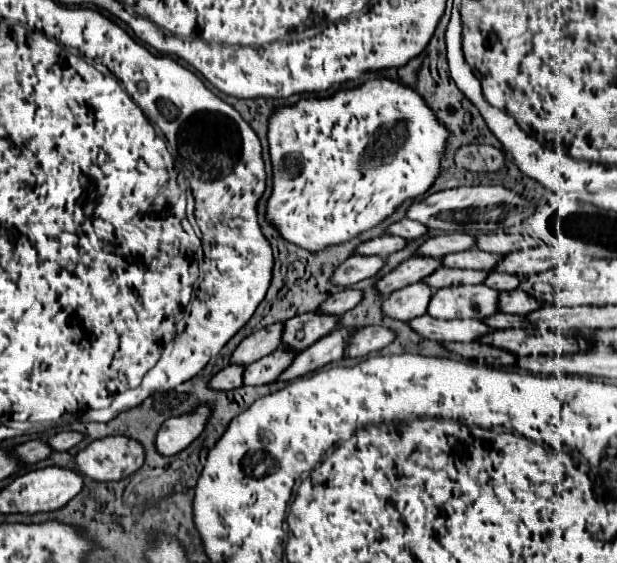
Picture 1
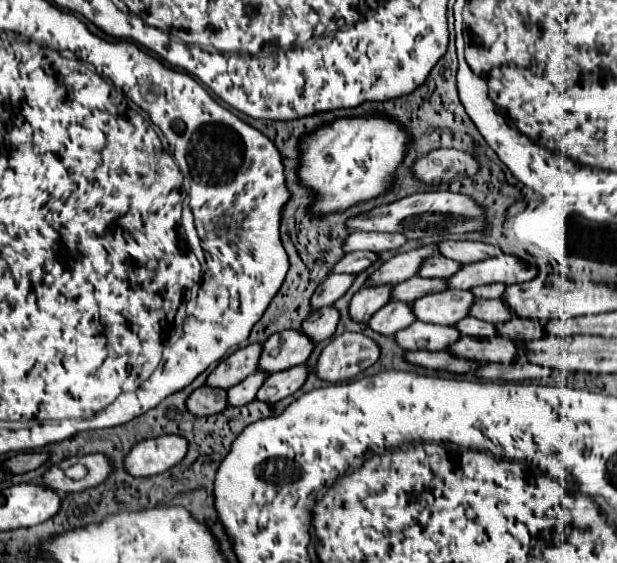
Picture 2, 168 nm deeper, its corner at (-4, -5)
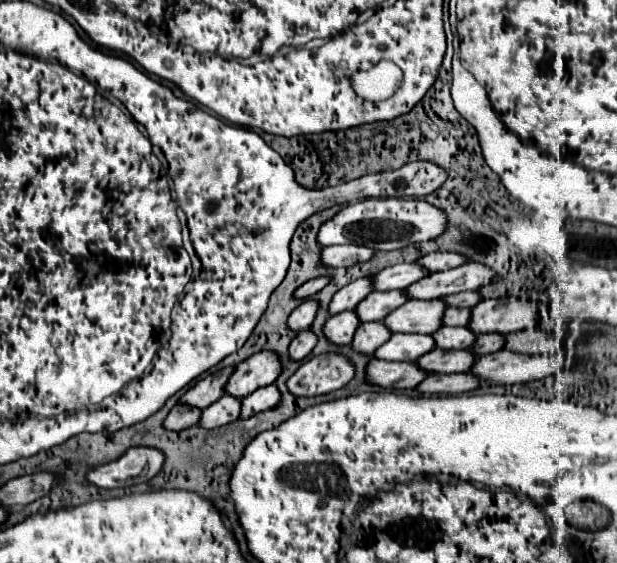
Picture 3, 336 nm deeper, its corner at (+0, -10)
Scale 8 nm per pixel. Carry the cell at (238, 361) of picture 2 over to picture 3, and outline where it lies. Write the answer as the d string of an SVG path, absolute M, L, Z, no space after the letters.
M227 366L227 368L217 370L215 374L205 376L203 380L199 380L193 388L189 388L183 394L181 402L195 406L195 408L207 408L209 404L217 402L225 394L225 384L227 384L227 380L231 378L233 372L235 372L235 368Z

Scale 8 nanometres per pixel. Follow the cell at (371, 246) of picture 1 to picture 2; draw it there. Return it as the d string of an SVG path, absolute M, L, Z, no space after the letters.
M355 251L355 253L345 255L345 257L331 269L331 273L361 273L361 271L365 271L375 259L377 259L377 253L371 253L371 251Z

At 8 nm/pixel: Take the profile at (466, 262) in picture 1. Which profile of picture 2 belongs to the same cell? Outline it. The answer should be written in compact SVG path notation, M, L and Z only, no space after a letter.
M435 255L431 259L423 259L423 267L419 267L419 275L423 277L437 277L449 279L453 273L459 271L459 263L453 259L443 259L443 255Z

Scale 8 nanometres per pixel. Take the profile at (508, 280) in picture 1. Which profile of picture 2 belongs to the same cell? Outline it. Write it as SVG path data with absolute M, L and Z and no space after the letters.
M493 283L493 285L481 285L471 289L471 293L475 297L483 297L483 299L499 299L505 293L505 285L503 283Z

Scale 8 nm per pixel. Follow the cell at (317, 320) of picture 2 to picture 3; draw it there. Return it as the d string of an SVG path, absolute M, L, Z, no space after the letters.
M307 328L303 332L297 332L297 336L293 338L293 342L289 346L289 354L293 360L303 360L305 356L311 354L315 344L317 344L317 334L311 332L311 328Z

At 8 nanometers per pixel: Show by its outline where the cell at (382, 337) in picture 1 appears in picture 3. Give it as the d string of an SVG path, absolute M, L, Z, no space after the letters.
M327 352L303 362L301 368L287 380L287 388L295 396L329 394L343 388L355 376L355 364L341 354Z

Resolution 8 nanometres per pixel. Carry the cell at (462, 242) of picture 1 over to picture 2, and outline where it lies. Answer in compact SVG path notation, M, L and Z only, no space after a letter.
M427 245L407 253L399 253L389 261L385 261L377 271L373 271L365 285L379 287L379 285L395 285L395 283L407 281L409 277L417 275L421 261L431 255L437 255L437 245Z

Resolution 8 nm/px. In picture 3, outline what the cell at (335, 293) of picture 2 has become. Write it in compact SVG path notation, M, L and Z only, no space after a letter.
M307 298L301 302L301 306L297 306L291 316L289 316L289 326L295 330L295 332L301 332L303 328L309 328L313 324L317 316L317 302L313 298Z

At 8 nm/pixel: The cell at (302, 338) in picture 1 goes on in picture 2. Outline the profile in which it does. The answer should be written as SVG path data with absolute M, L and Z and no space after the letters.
M281 331L271 335L263 343L257 369L267 375L285 371L295 365L303 365L311 351L313 351L313 343L311 339L307 339L307 335L299 331Z

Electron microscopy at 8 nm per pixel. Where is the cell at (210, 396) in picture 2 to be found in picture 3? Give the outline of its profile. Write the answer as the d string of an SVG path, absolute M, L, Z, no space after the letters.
M175 404L173 410L167 416L165 428L169 430L183 430L183 428L191 428L193 424L199 424L201 418L201 408L195 406L187 406L187 404Z

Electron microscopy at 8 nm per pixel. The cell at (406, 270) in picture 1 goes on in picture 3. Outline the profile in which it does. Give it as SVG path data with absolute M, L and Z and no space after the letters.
M345 310L327 320L323 326L325 336L335 344L349 344L353 340L353 334L359 326L359 316L355 310Z

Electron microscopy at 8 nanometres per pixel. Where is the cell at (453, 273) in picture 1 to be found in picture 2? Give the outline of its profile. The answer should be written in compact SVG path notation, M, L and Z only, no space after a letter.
M411 277L403 283L397 283L393 285L393 291L391 291L391 301L401 301L401 303L413 303L415 299L423 297L423 295L429 295L429 293L439 293L439 291L445 291L447 285L445 285L445 279L425 279L425 277Z

